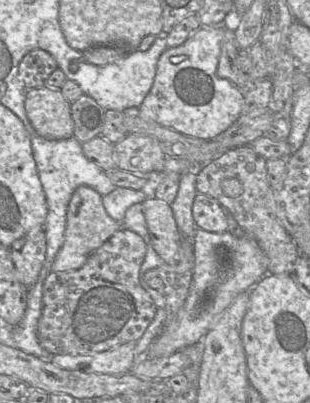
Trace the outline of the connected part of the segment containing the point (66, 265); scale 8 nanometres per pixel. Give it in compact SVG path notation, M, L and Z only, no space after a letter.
M85 185L79 186L74 191L67 209L65 240L52 264L51 272L65 272L80 268L93 251L122 228L123 222L113 220L106 212L102 197L96 190Z

